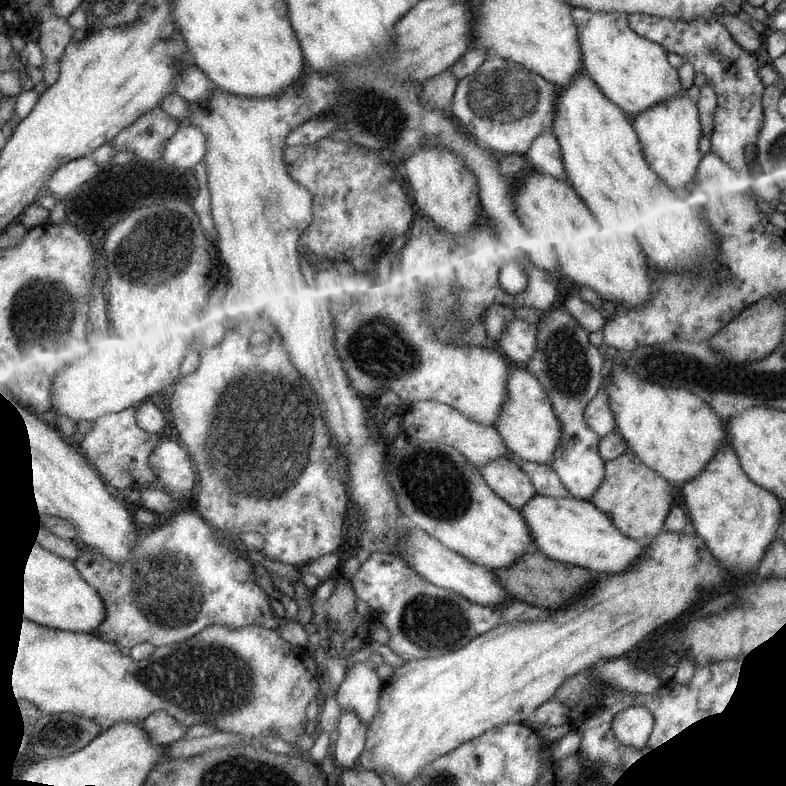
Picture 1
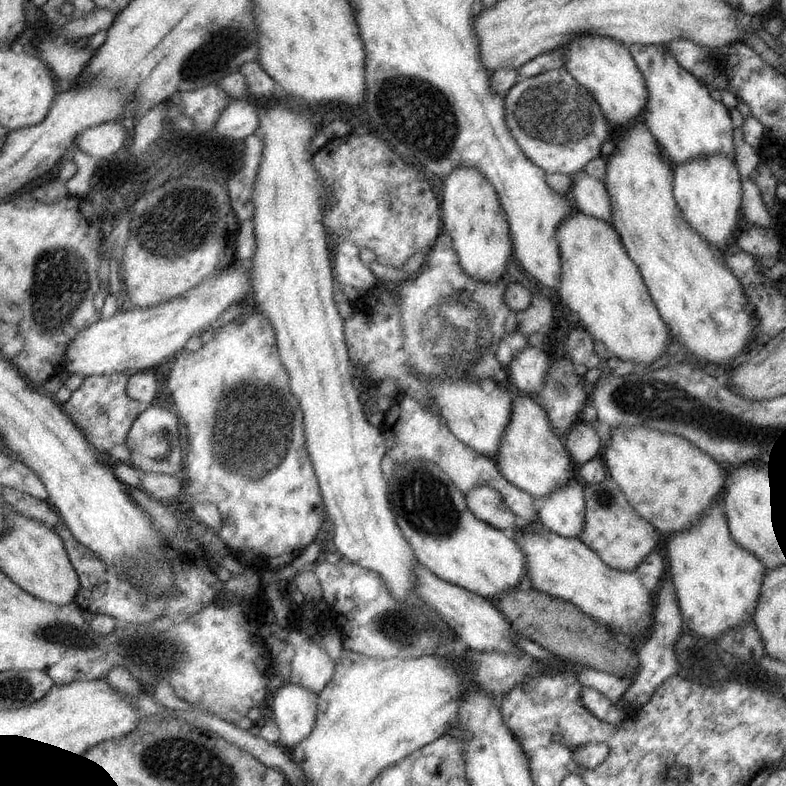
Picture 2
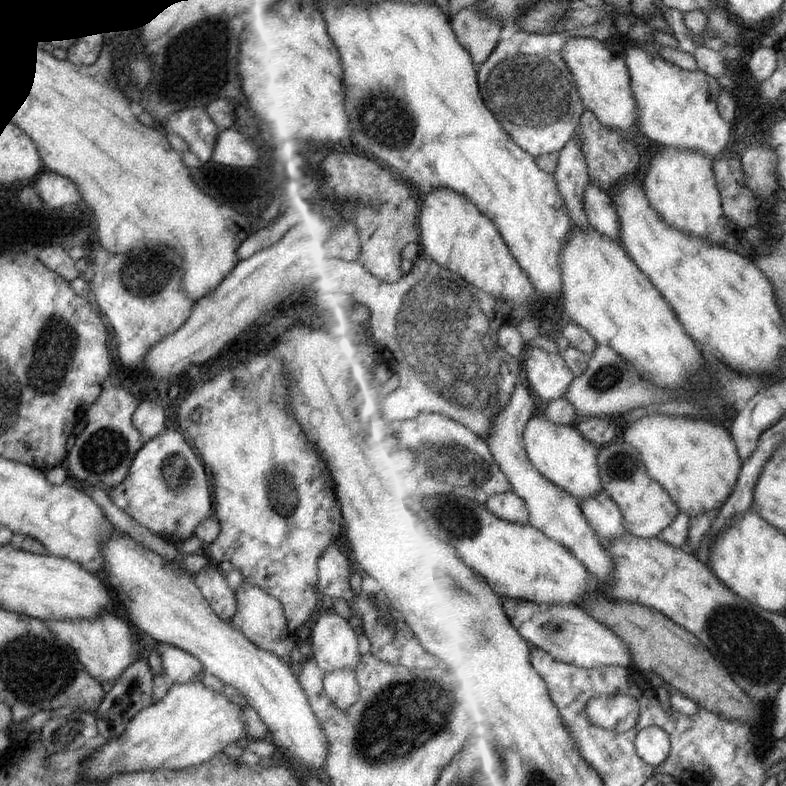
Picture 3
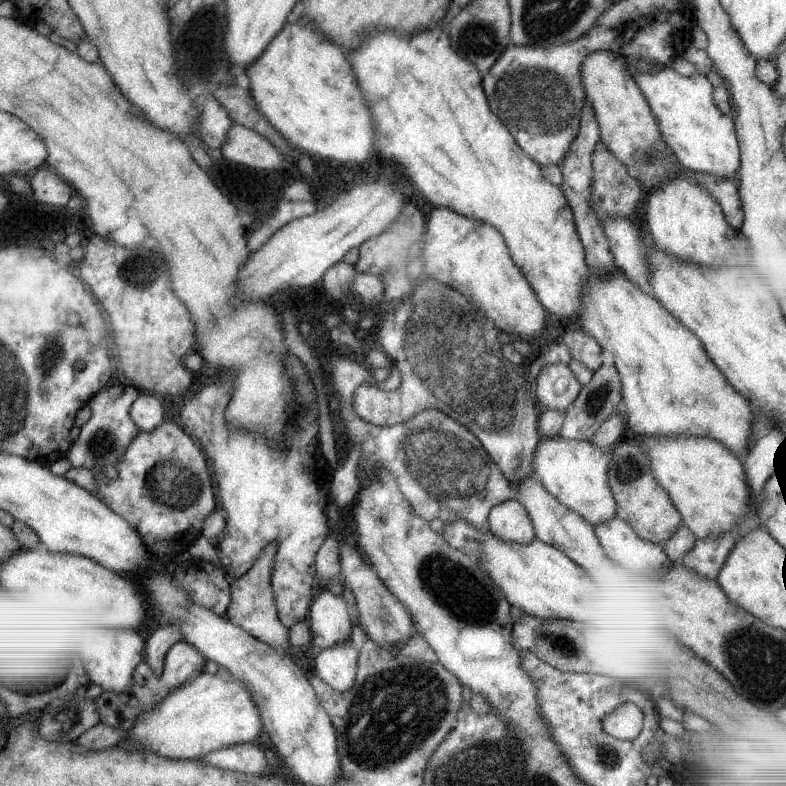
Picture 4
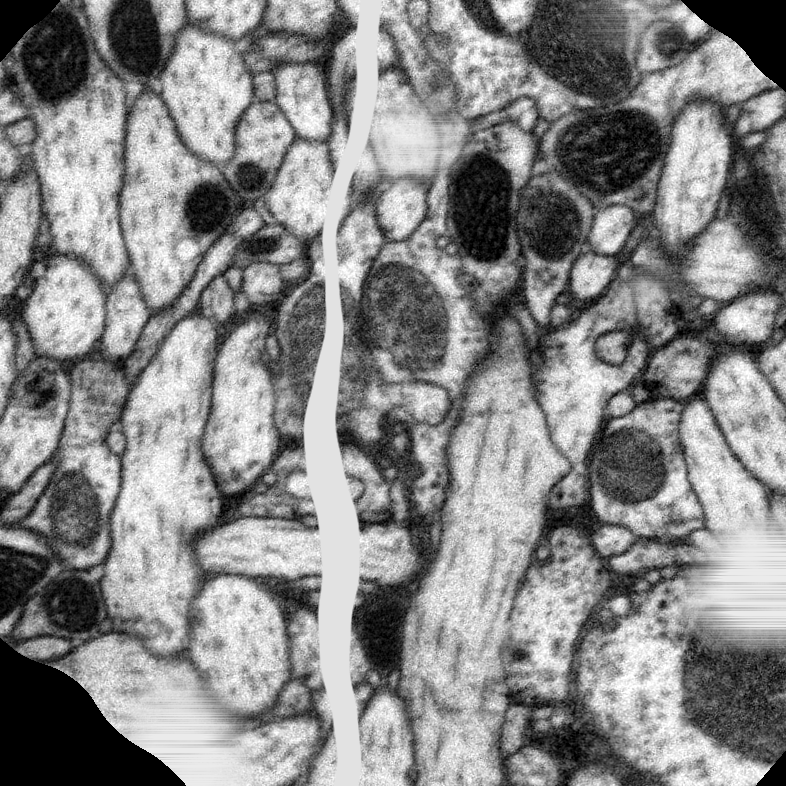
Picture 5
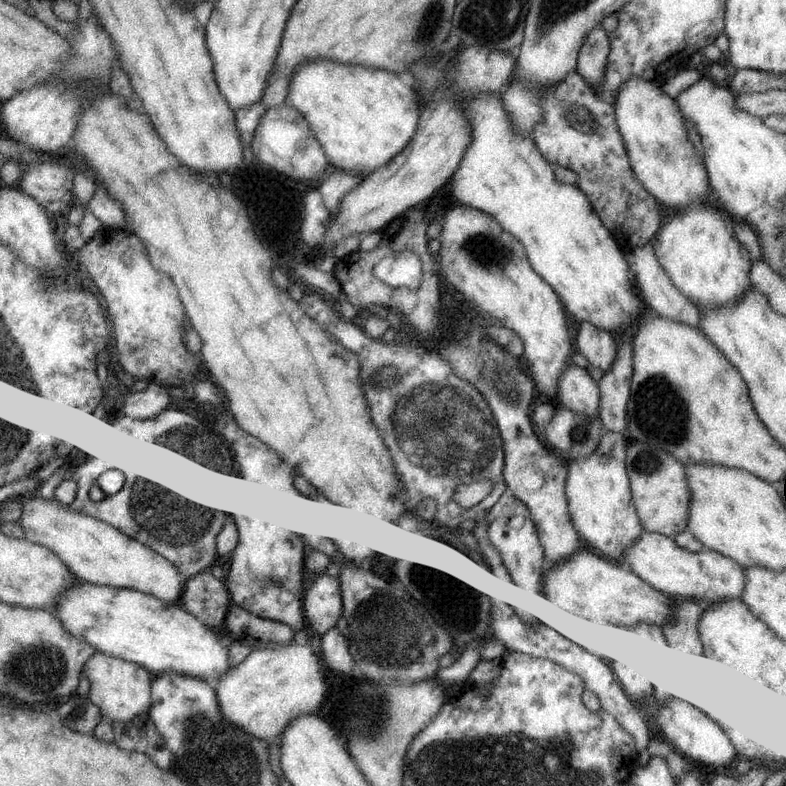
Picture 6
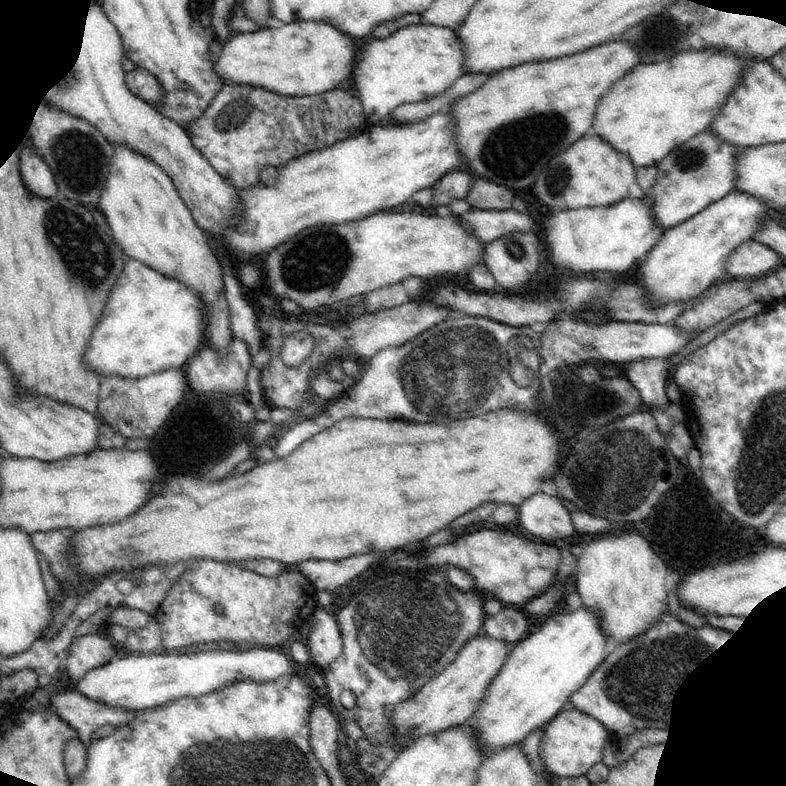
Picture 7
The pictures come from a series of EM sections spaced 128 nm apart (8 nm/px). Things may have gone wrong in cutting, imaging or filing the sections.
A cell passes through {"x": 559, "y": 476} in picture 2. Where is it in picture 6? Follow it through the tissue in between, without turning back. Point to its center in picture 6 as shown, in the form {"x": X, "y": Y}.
{"x": 597, "y": 493}

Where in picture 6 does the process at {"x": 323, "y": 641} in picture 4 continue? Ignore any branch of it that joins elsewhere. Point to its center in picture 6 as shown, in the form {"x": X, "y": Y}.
{"x": 322, "y": 603}

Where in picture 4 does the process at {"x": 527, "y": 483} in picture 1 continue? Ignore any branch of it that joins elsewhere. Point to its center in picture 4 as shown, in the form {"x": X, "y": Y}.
{"x": 509, "y": 521}

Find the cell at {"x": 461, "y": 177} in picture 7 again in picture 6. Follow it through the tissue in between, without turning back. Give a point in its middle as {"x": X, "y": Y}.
{"x": 599, "y": 349}

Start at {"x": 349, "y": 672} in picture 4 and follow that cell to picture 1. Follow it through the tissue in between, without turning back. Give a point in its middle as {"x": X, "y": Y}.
{"x": 350, "y": 739}

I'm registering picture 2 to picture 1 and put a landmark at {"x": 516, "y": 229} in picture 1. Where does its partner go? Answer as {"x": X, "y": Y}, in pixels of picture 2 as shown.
{"x": 543, "y": 242}

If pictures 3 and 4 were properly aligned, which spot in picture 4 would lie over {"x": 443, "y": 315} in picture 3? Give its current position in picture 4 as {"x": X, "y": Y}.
{"x": 445, "y": 322}

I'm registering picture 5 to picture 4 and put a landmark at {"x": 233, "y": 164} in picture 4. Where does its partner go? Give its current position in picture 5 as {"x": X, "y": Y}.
{"x": 375, "y": 671}

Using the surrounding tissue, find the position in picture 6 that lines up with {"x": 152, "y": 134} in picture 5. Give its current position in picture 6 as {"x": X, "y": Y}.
{"x": 738, "y": 435}

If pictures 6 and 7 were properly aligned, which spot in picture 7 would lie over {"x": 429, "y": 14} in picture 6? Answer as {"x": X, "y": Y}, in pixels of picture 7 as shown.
{"x": 62, "y": 232}

